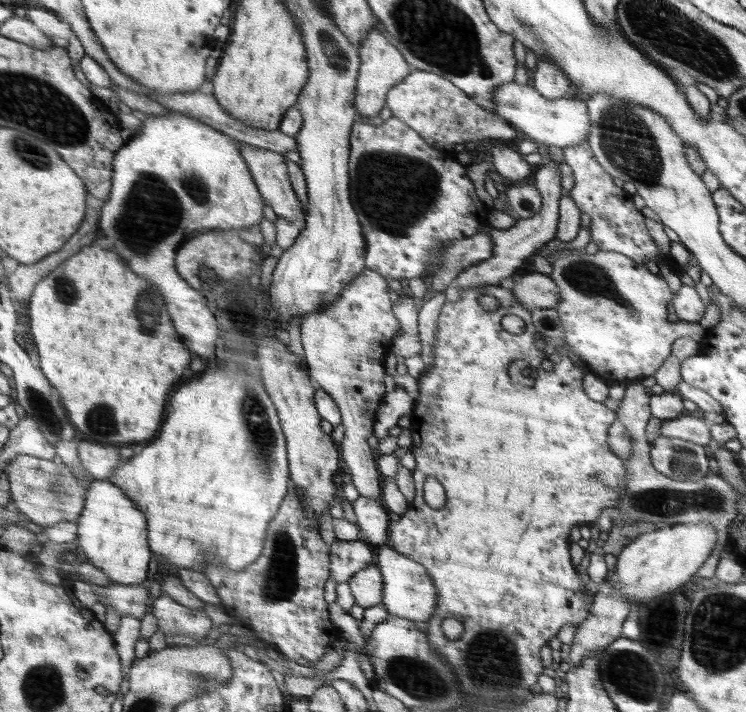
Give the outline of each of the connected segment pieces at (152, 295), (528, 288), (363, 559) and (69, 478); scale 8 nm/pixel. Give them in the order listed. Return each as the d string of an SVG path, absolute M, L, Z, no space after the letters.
M86 246L82 248L76 256L72 256L66 264L60 264L60 268L56 268L50 272L50 276L40 280L29 298L28 306L29 327L31 335L36 343L36 352L39 355L39 369L46 375L50 384L59 392L59 397L63 403L63 407L67 412L67 418L75 427L76 438L81 441L89 441L94 444L140 444L146 442L150 438L156 438L156 432L162 424L162 414L166 408L166 398L170 394L170 390L182 380L186 366L192 360L192 354L188 348L184 348L178 340L178 334L174 332L174 326L168 318L166 312L166 304L164 304L164 296L154 286L150 286L146 280L138 278L136 274L132 274L124 262L120 260L120 256L116 252L108 252L102 250L100 246Z
M533 272L525 276L512 276L513 295L527 309L554 309L561 300L561 292L550 275Z
M338 539L330 549L330 576L336 583L348 582L356 572L366 568L374 560L374 554L364 540Z
M19 454L5 466L4 475L8 475L11 480L12 508L22 512L34 524L44 527L59 522L77 522L85 508L89 486L82 486L83 482L77 479L68 465L57 466L53 460Z

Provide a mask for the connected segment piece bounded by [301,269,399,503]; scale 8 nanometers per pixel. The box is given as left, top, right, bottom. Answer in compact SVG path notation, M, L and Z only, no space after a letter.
M365 269L342 292L340 298L302 318L301 340L309 374L319 388L327 391L339 406L341 424L344 426L342 458L352 475L359 496L374 498L382 503L382 474L368 437L373 433L374 416L378 404L384 402L384 366L382 356L396 338L398 319L394 315L389 297L389 282L371 269Z

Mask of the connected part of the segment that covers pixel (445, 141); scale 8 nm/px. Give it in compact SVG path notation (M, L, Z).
M416 69L408 78L393 87L389 91L386 106L390 108L392 116L405 121L410 128L420 132L431 145L435 147L442 145L446 151L453 152L454 145L458 143L484 139L505 142L521 135L503 118L476 104L453 82L425 70Z

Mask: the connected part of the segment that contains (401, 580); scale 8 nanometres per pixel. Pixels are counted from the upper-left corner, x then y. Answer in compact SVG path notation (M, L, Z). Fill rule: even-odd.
M389 544L380 546L376 565L384 577L382 605L390 615L411 621L428 621L433 618L432 614L436 608L436 588L429 571L426 572L425 565L405 553L398 552Z

